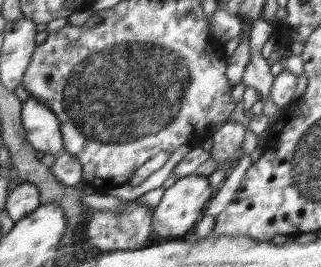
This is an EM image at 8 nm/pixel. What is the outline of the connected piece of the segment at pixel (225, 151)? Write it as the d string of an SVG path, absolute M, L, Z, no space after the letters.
M228 120L216 132L212 134L212 139L208 145L211 157L218 159L218 166L224 163L230 155L234 155L235 160L240 159L236 149L244 141L244 127L235 120Z

